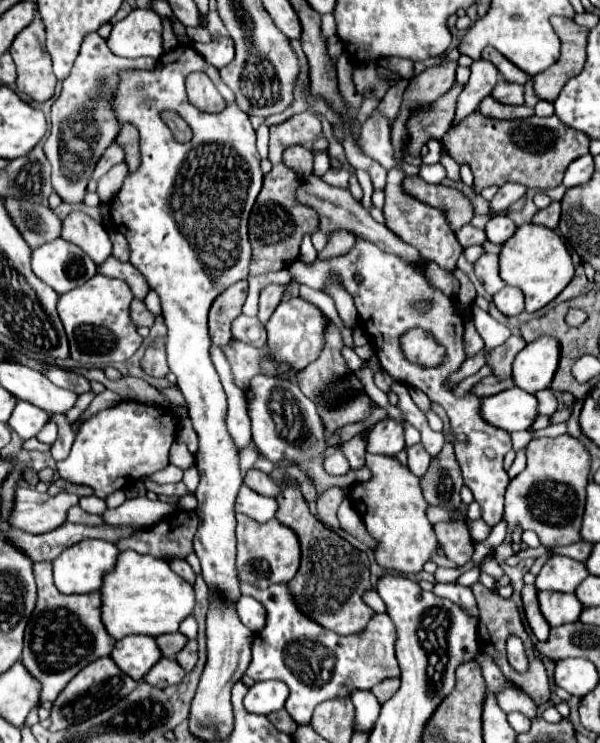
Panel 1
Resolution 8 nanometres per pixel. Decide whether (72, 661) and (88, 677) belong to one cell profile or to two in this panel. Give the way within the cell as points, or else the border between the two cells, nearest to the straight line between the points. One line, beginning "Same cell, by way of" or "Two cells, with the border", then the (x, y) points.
Two cells, with the border (53, 702), (64, 690), (64, 687), (86, 665), (90, 665), (92, 661), (97, 661), (102, 657), (110, 656)

